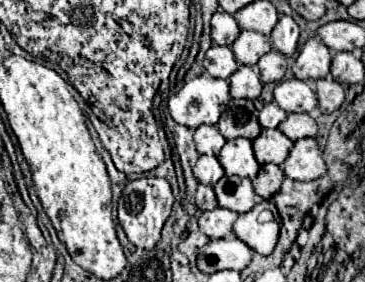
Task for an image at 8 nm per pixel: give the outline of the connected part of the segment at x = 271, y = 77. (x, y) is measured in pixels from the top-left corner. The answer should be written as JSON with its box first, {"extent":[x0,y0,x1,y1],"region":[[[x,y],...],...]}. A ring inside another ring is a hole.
{"extent":[257,50,287,84],"region":[[[271,50],[271,52],[267,52],[265,56],[259,58],[257,66],[261,70],[261,82],[263,84],[279,82],[285,76],[285,70],[287,70],[287,58],[281,52]]]}

